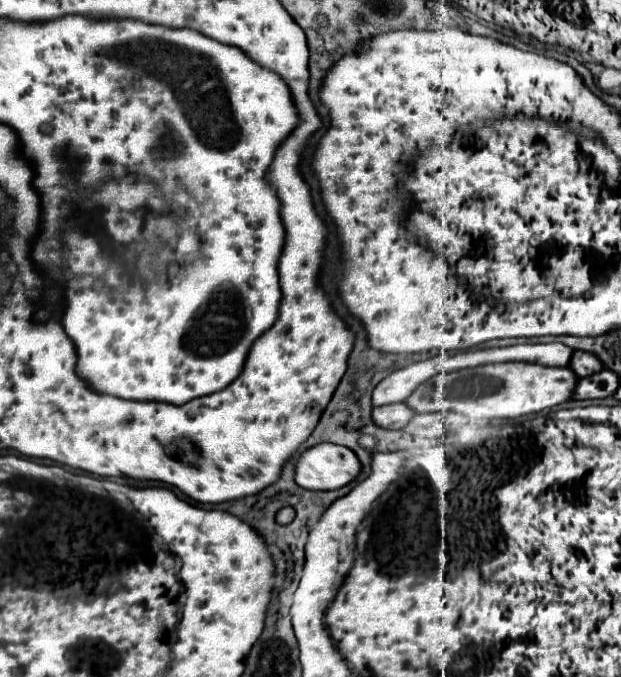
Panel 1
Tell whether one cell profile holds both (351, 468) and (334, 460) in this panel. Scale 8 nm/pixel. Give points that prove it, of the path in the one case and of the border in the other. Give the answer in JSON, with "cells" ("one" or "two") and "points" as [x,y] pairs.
{"cells":"one","points":[[342,468]]}

